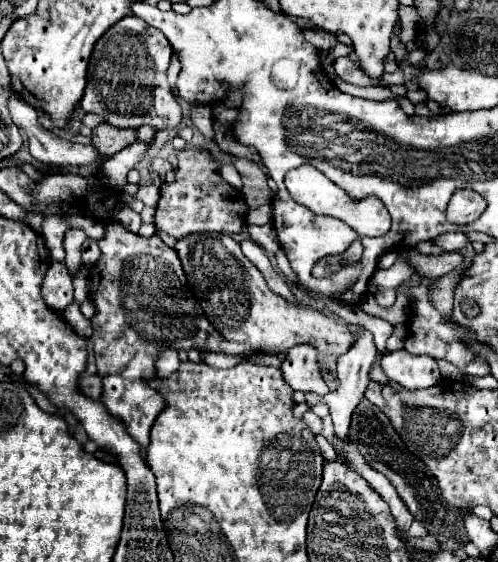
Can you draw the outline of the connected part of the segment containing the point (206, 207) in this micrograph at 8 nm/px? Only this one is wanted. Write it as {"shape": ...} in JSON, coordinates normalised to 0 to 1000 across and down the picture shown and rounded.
{"shape":[[[369,263],[357,274],[357,302],[353,302],[353,320],[345,327],[321,331],[321,359],[317,359],[317,395],[309,391],[313,406],[333,413],[337,420],[349,420],[353,425],[382,416],[406,415],[456,415],[474,416],[488,409],[494,397],[498,367],[490,359],[490,349],[482,338],[466,335],[446,313],[438,310],[438,288],[430,288],[418,274],[410,274],[402,263]]]}

